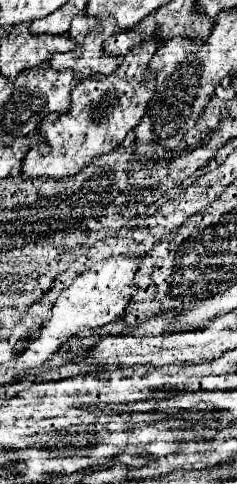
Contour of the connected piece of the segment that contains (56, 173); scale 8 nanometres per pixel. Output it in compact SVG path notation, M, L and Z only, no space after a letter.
M151 39L135 49L131 49L123 63L111 75L91 75L75 85L71 91L71 109L67 113L47 115L37 125L39 139L51 145L49 155L41 155L31 149L23 159L21 175L25 179L63 179L77 175L93 159L117 149L129 131L141 121L149 99L153 97L153 75L147 65L155 55L157 41Z

